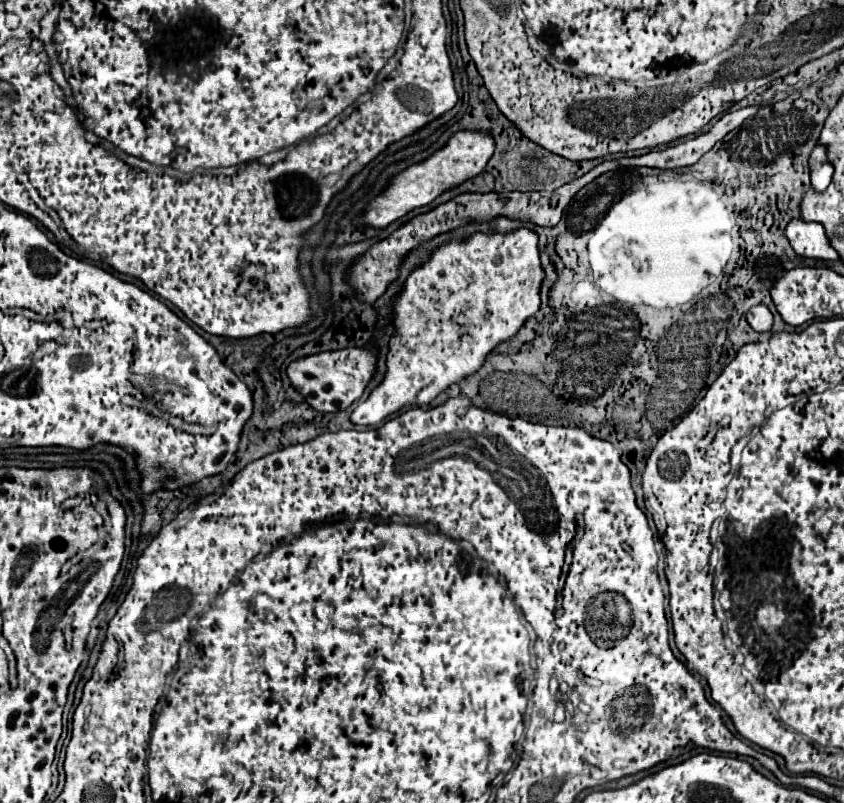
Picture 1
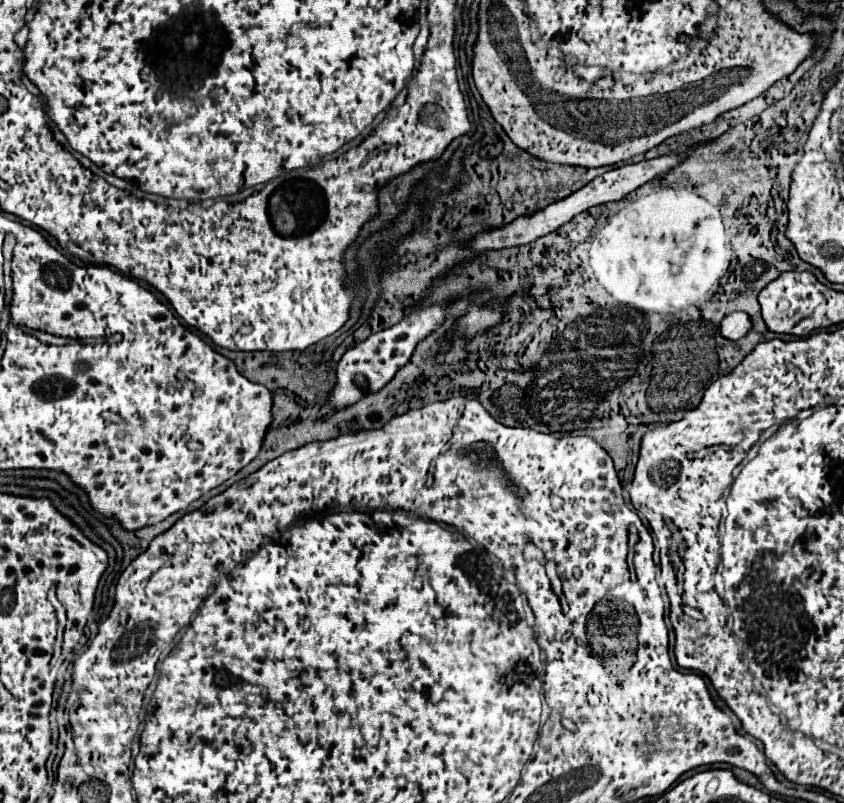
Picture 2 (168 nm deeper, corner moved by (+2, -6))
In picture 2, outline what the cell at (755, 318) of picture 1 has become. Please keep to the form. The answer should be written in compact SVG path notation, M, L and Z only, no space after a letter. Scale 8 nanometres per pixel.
M744 312L728 314L720 324L720 332L728 340L740 340L742 336L748 334L750 328L752 328L752 322L750 322L748 314L744 314Z

